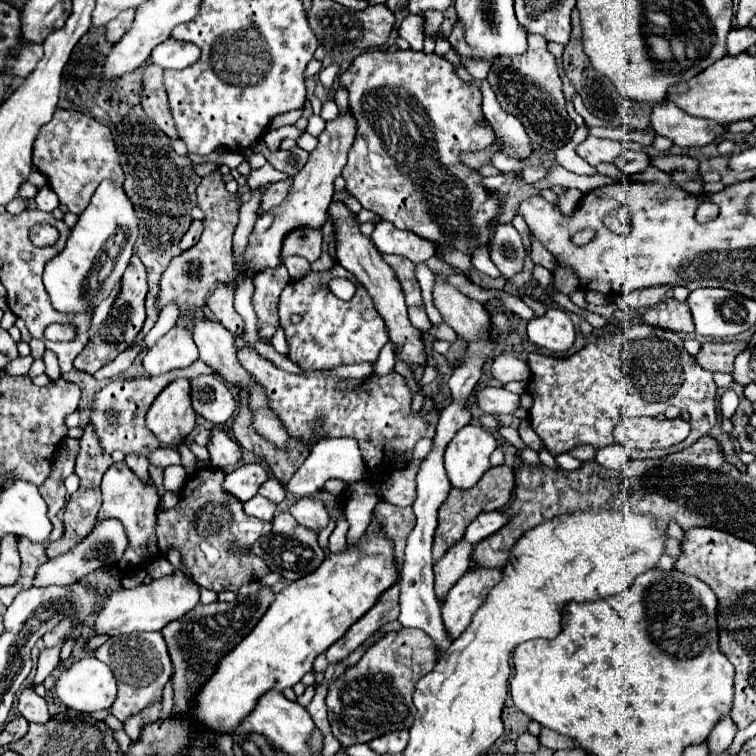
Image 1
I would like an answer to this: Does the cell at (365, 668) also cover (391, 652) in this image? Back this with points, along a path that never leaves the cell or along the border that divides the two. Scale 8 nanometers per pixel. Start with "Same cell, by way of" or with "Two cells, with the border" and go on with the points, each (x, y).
Same cell, by way of (364, 663)

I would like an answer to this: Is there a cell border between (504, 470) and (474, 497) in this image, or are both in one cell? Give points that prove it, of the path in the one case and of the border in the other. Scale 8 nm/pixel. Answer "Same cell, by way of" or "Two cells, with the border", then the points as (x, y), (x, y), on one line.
Same cell, by way of (488, 483)

